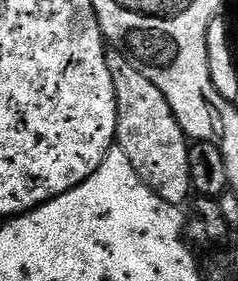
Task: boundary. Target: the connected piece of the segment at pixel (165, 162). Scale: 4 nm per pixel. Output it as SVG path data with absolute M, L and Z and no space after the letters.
M117 50L106 53L108 70L112 74L112 86L116 94L118 121L116 122L116 146L124 150L124 158L136 170L143 180L164 202L185 205L185 200L192 196L190 186L190 163L188 154L190 144L185 132L168 106L168 98L144 78L138 65L131 62Z

